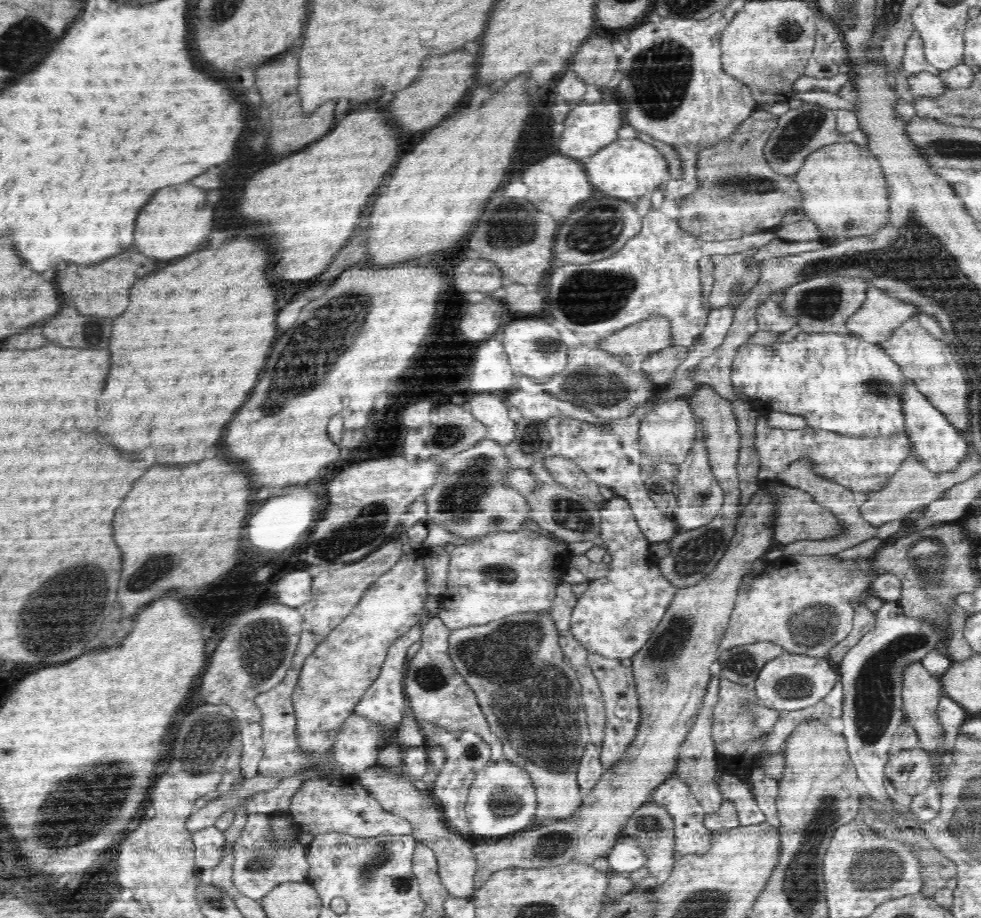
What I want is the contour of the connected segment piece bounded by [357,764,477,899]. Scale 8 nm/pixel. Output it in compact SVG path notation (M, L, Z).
M376 764L374 767L363 770L357 774L359 783L376 798L383 810L405 819L412 828L414 839L431 848L438 861L438 875L444 888L450 895L471 899L476 890L474 886L477 872L477 860L473 853L472 844L466 842L466 836L452 833L446 824L444 814L436 808L430 796L420 794L415 784L402 780L402 777L390 772L385 767Z

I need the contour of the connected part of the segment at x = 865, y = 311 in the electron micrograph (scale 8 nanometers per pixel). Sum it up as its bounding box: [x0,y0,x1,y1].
[847,286,918,345]

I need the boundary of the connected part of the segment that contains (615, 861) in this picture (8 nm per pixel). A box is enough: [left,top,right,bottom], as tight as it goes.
[607,835,650,873]

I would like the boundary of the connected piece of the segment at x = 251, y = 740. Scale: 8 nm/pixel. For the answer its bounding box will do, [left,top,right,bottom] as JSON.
[241,722,264,779]

